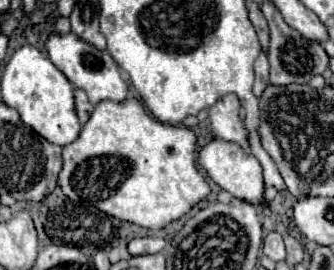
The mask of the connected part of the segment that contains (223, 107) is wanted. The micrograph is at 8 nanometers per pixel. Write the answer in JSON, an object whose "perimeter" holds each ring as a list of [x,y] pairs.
{"perimeter":[[[228,93],[220,97],[212,107],[210,107],[210,127],[212,133],[224,141],[232,141],[248,149],[248,137],[246,129],[238,117],[240,101],[234,93]]]}

